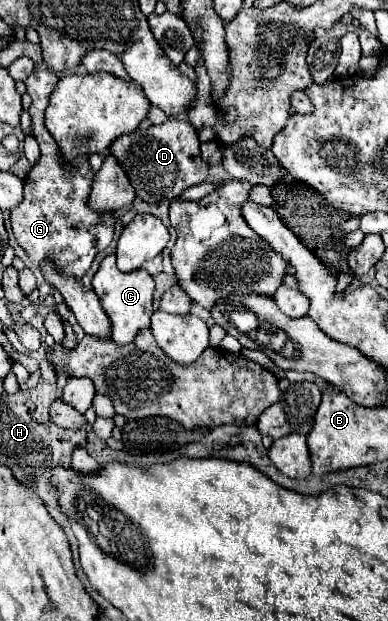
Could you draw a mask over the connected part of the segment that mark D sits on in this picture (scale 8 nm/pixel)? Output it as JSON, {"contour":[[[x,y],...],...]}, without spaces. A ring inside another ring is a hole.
{"contour":[[[169,118],[167,122],[151,126],[149,130],[135,130],[133,134],[115,138],[109,154],[119,160],[119,166],[125,170],[125,176],[135,188],[135,194],[149,204],[177,200],[183,190],[205,182],[209,174],[209,164],[201,158],[195,128],[189,122],[177,118]]]}

